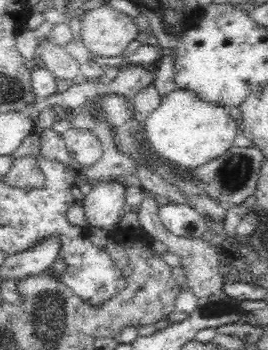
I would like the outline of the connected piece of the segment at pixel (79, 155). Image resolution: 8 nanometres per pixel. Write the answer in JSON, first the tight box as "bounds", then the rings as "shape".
{"bounds":[62,128,102,167],"shape":[[[70,128],[62,133],[65,147],[83,167],[93,165],[102,155],[101,140],[87,129]]]}

